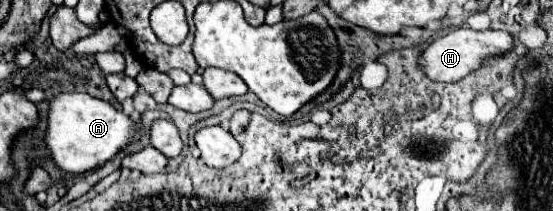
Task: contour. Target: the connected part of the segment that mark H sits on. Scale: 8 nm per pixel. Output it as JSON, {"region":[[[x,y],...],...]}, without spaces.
{"region":[[[455,28],[449,30],[445,36],[435,38],[417,58],[419,68],[423,70],[423,74],[429,80],[435,82],[457,82],[463,76],[467,76],[469,72],[477,70],[485,58],[495,56],[495,54],[503,54],[507,50],[513,48],[513,38],[507,32],[501,30],[471,30],[471,28]]]}

